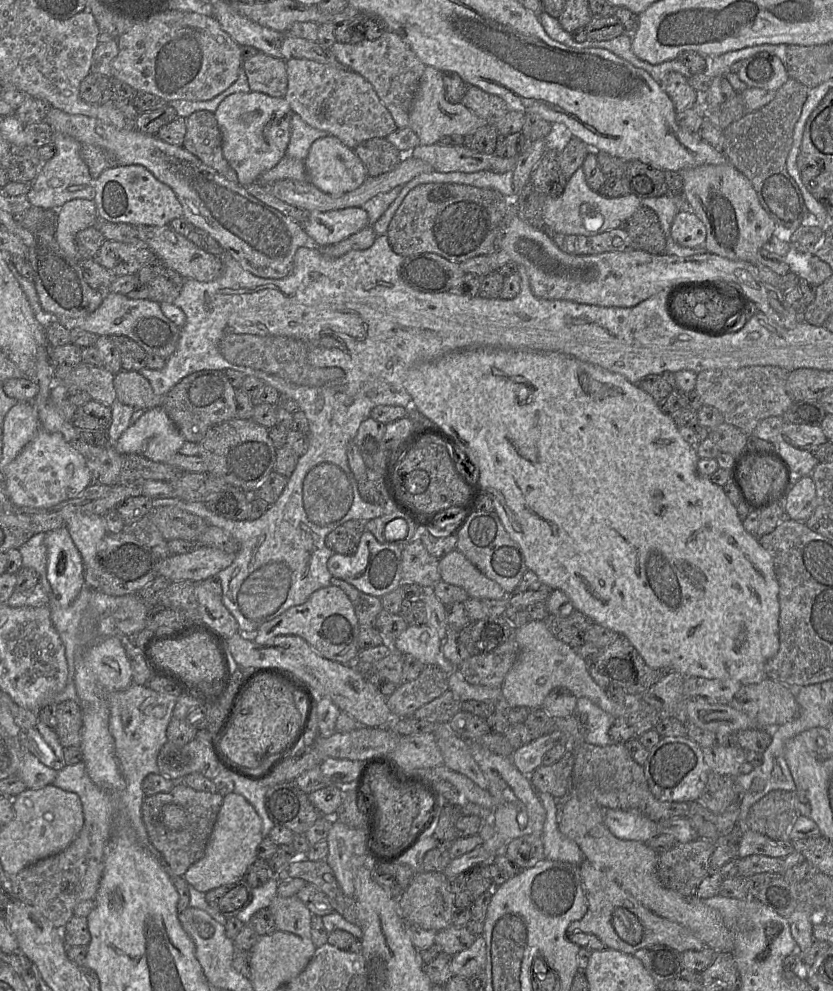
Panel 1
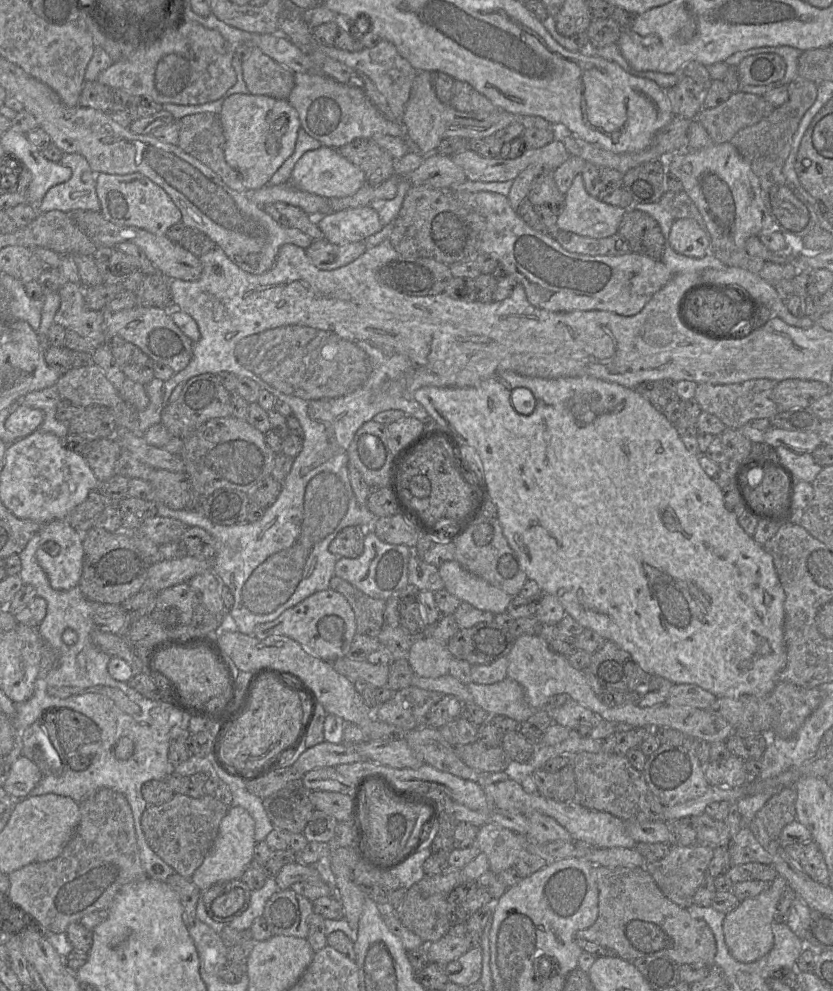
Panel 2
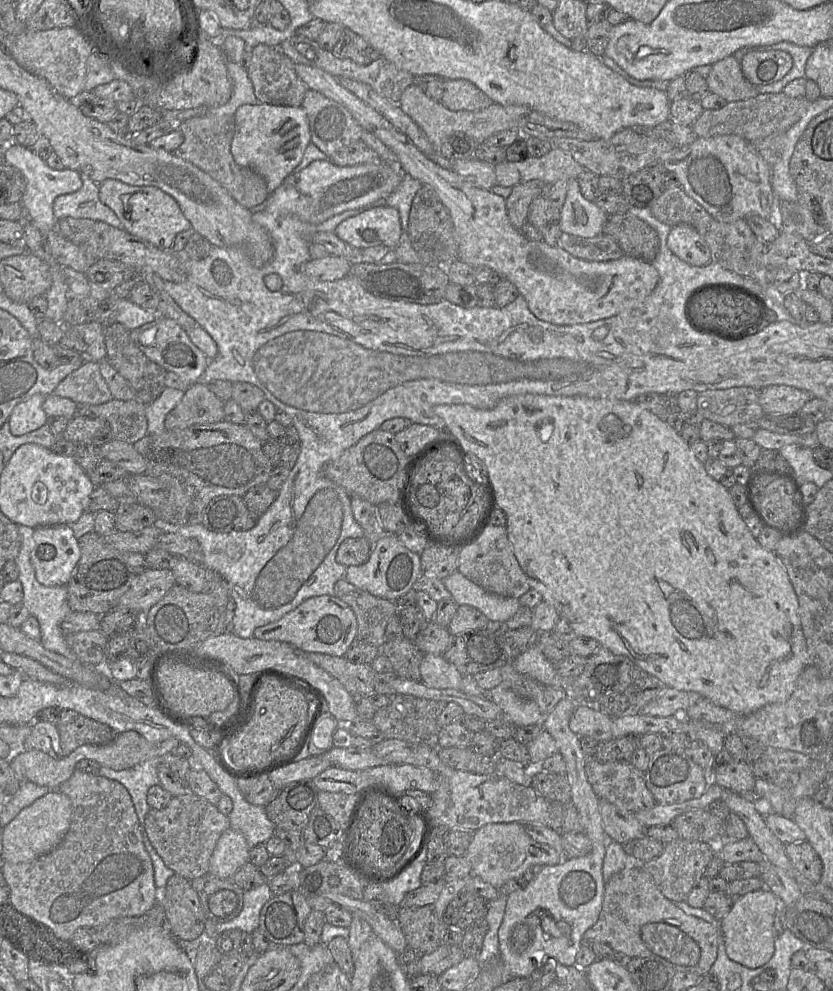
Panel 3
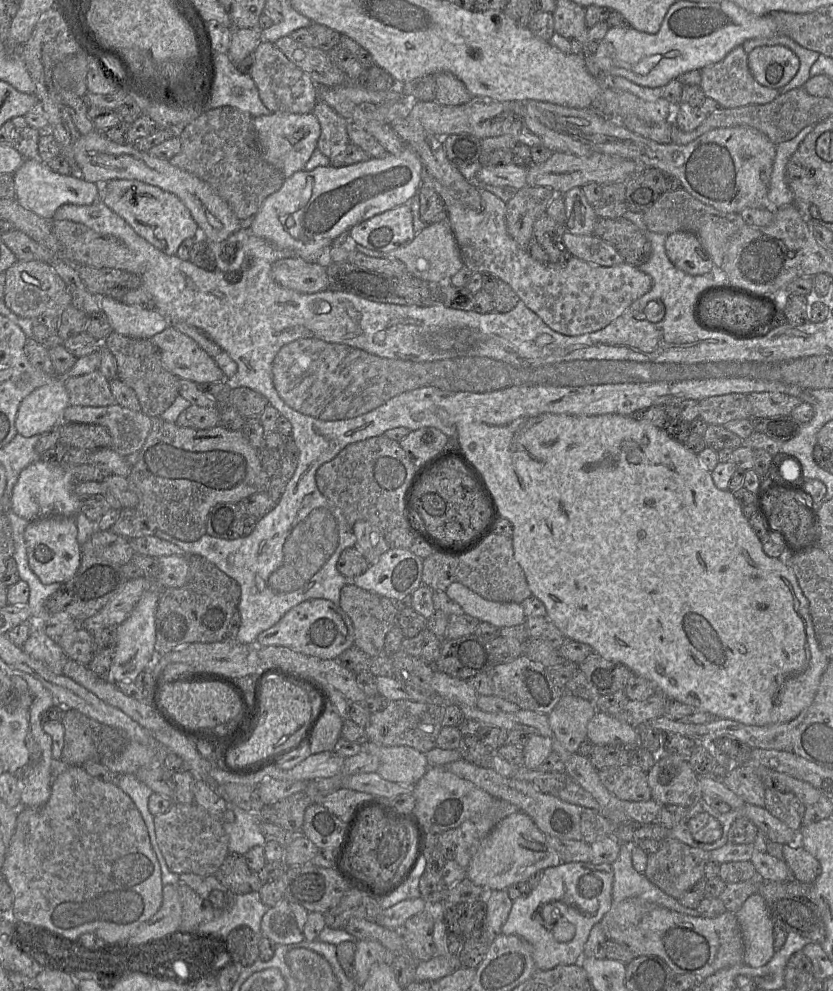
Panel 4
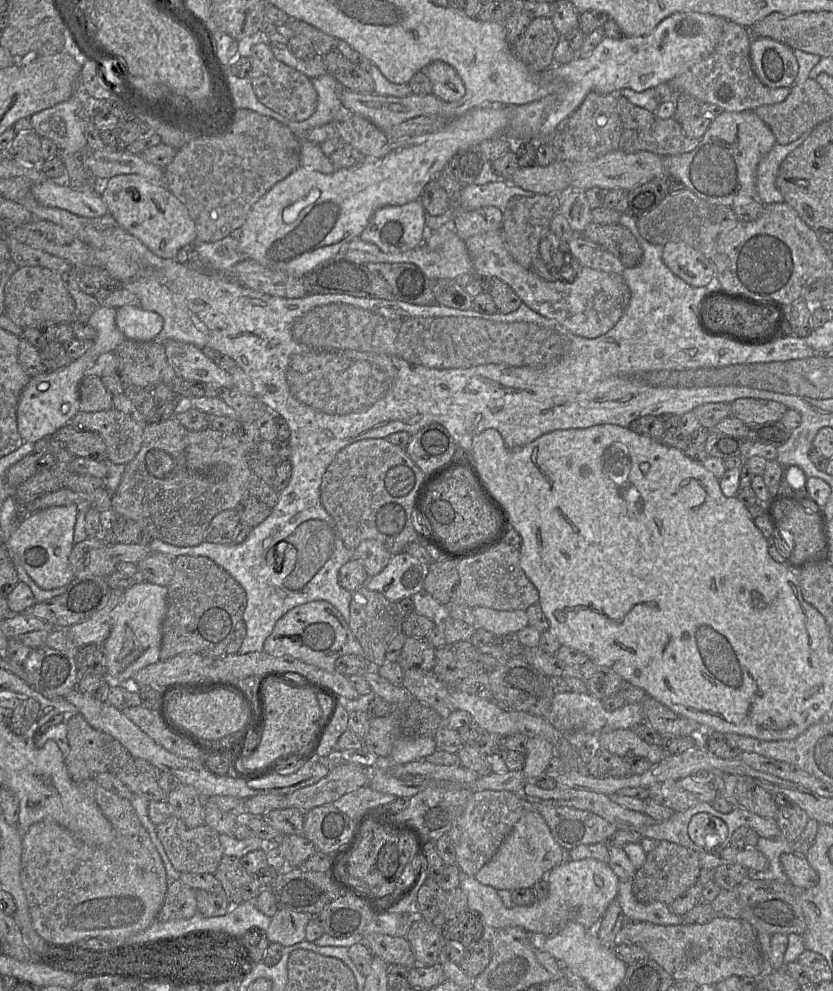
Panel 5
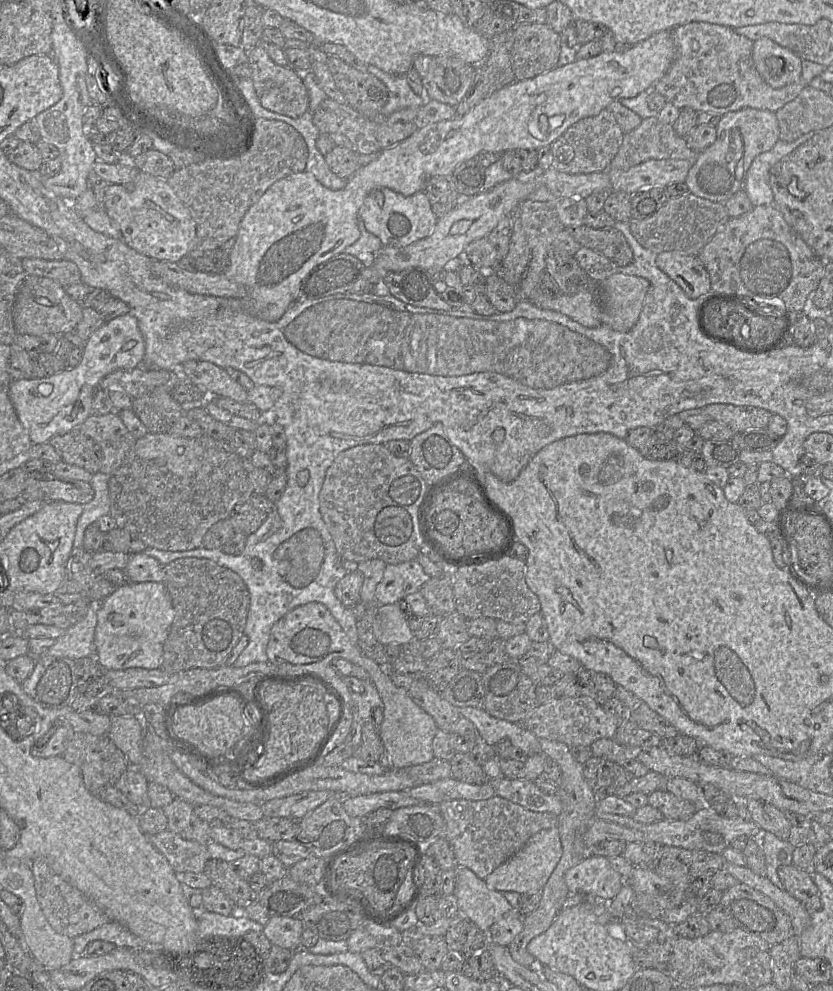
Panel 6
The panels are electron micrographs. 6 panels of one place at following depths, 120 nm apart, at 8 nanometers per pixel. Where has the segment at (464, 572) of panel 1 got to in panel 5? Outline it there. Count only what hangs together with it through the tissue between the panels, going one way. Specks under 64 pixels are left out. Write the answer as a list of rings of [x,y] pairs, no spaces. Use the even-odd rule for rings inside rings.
[[[482,606],[473,607],[472,610],[477,626],[497,637],[516,634],[529,625],[525,610],[495,610]]]

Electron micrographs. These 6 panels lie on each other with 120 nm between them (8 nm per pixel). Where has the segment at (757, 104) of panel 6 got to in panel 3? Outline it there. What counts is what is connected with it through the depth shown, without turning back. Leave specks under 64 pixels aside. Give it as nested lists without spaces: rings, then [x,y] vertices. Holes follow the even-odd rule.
[[[733,55],[715,62],[706,77],[708,90],[726,102],[746,100],[759,94],[743,75],[740,61]]]

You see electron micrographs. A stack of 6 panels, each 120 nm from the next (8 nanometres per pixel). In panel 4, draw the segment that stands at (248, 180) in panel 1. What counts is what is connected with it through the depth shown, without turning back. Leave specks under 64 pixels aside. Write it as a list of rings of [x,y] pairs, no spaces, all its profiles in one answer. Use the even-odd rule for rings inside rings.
[[[276,113],[253,118],[253,126],[262,157],[279,170],[284,180],[295,172],[303,170],[312,153],[317,148],[321,127],[316,116],[311,113]]]

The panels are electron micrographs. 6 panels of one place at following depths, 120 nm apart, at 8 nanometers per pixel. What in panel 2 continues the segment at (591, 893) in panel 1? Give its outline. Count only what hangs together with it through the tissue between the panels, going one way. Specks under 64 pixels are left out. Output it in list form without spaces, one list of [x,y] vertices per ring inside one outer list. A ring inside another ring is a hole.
[[[592,866],[592,875],[598,888],[598,916],[592,926],[576,932],[576,939],[608,947],[627,961],[667,957],[678,965],[715,965],[716,942],[710,927],[669,900],[645,867]]]

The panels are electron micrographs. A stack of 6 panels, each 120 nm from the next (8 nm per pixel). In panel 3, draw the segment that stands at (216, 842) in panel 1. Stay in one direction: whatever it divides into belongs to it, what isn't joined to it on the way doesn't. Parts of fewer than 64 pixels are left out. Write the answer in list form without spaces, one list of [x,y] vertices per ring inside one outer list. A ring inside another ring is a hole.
[[[228,828],[219,837],[210,857],[209,874],[220,879],[231,879],[249,861],[249,850],[243,834]]]

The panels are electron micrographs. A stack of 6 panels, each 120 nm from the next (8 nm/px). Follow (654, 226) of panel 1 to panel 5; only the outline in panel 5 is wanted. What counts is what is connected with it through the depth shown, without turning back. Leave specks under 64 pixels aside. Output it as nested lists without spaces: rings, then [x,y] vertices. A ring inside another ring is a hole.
[[[591,222],[580,234],[615,255],[625,268],[634,268],[643,260],[643,250],[636,237],[625,226]]]

